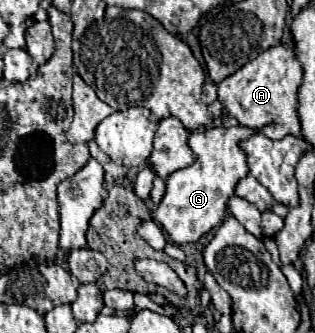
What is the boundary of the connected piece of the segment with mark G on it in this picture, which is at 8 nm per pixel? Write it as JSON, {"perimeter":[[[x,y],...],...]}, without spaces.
{"perimeter":[[[217,126],[205,132],[191,134],[189,148],[195,152],[195,162],[187,168],[175,170],[167,178],[165,196],[153,214],[153,218],[165,228],[165,232],[175,244],[181,246],[197,242],[203,234],[223,222],[227,214],[227,202],[235,194],[237,182],[249,174],[247,156],[241,148],[241,142],[253,134],[257,134],[257,130],[247,126]]]}

